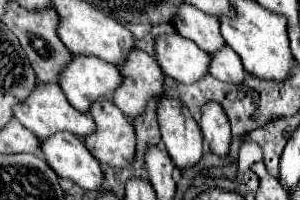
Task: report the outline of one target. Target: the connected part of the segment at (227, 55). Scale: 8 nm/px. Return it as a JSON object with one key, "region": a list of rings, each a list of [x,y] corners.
{"region":[[[228,46],[218,50],[218,54],[212,54],[210,74],[228,84],[242,84],[246,80],[246,70],[242,66],[242,60]]]}

